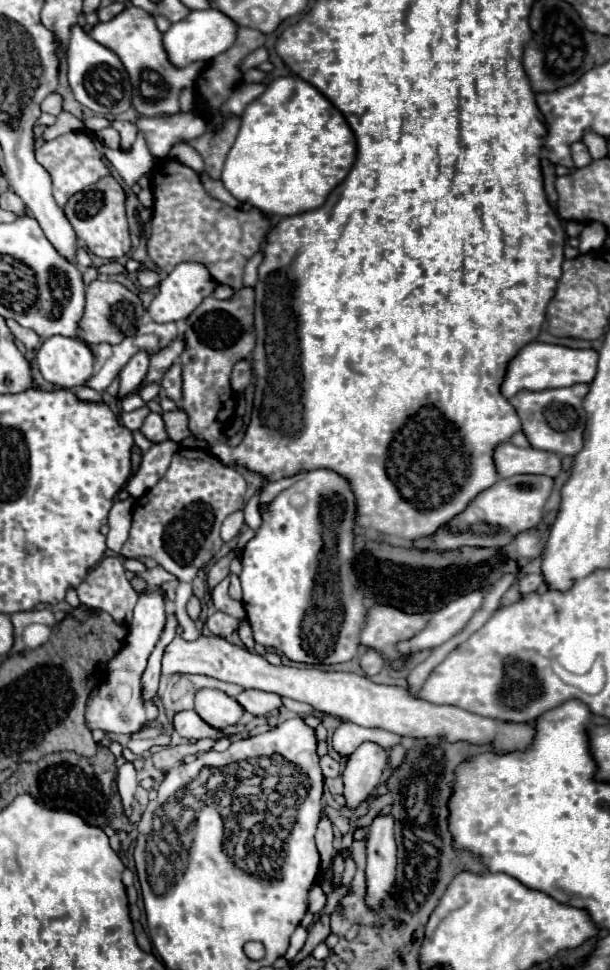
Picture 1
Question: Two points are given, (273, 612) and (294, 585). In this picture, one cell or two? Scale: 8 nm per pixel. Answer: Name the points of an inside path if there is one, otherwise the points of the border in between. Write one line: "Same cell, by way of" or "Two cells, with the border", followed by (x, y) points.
Same cell, by way of (284, 594)

